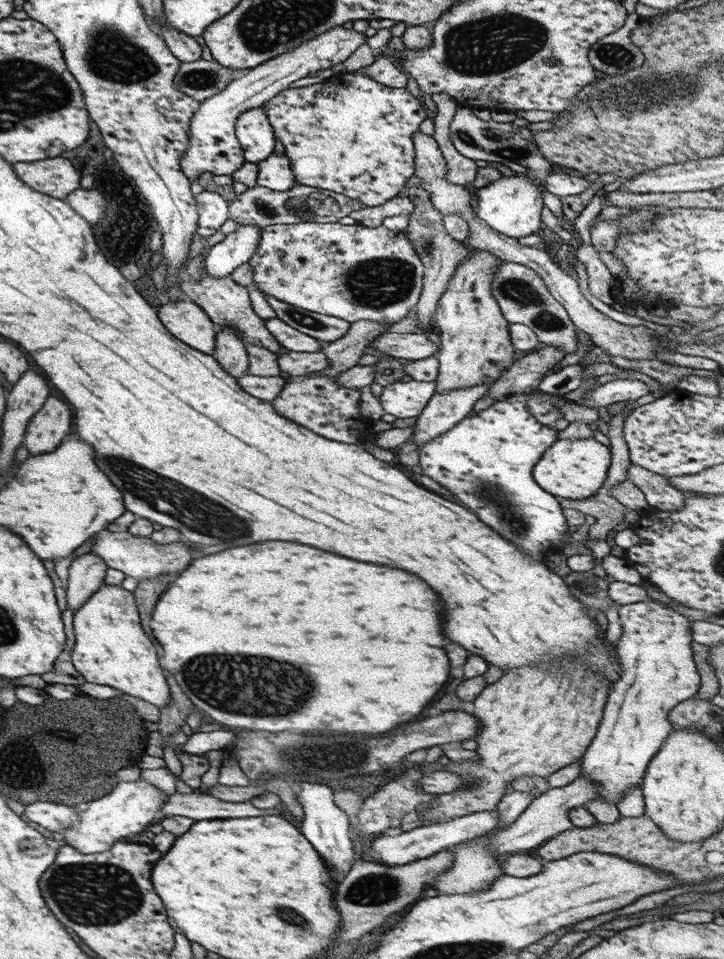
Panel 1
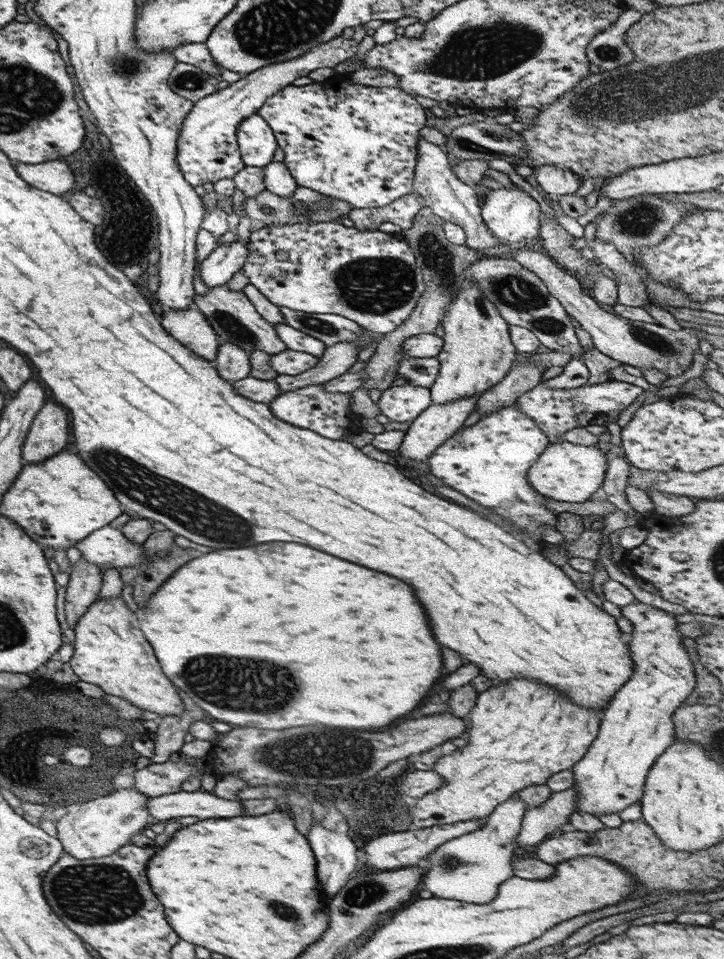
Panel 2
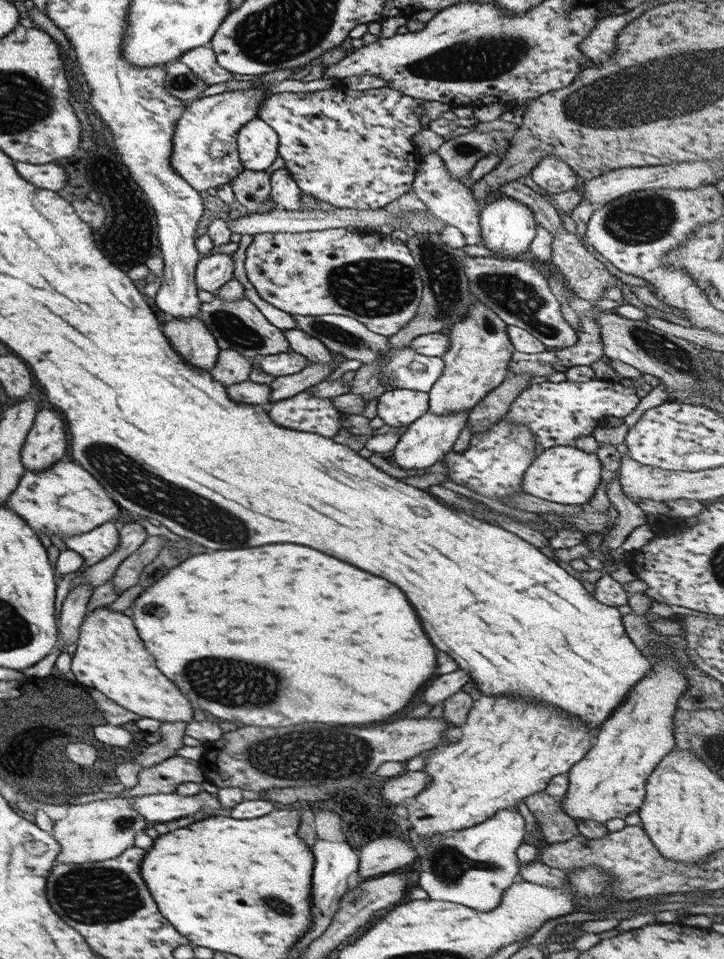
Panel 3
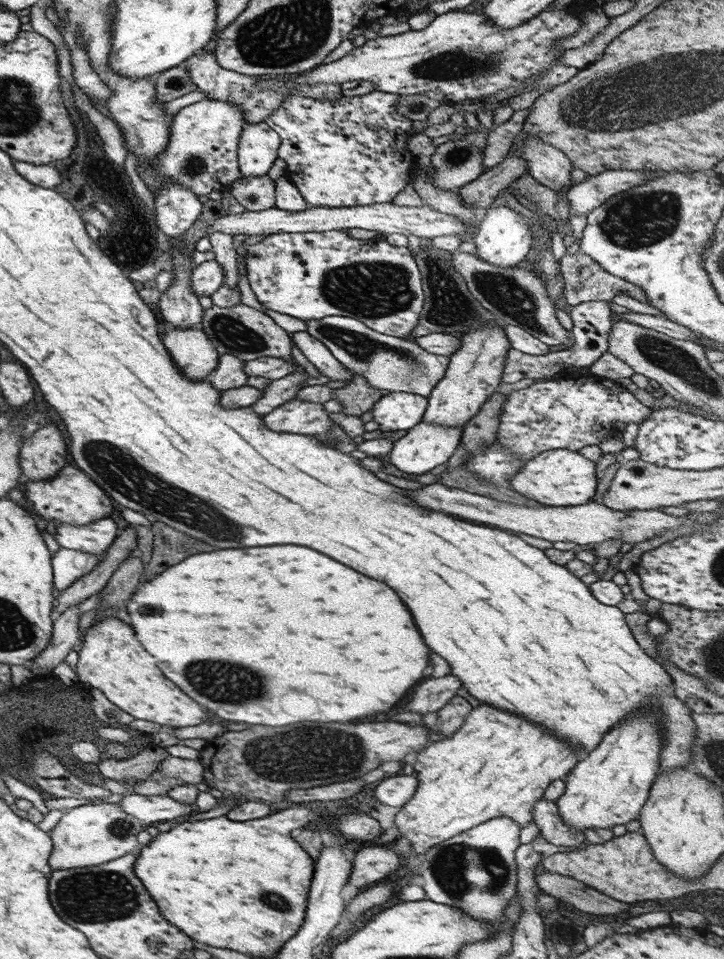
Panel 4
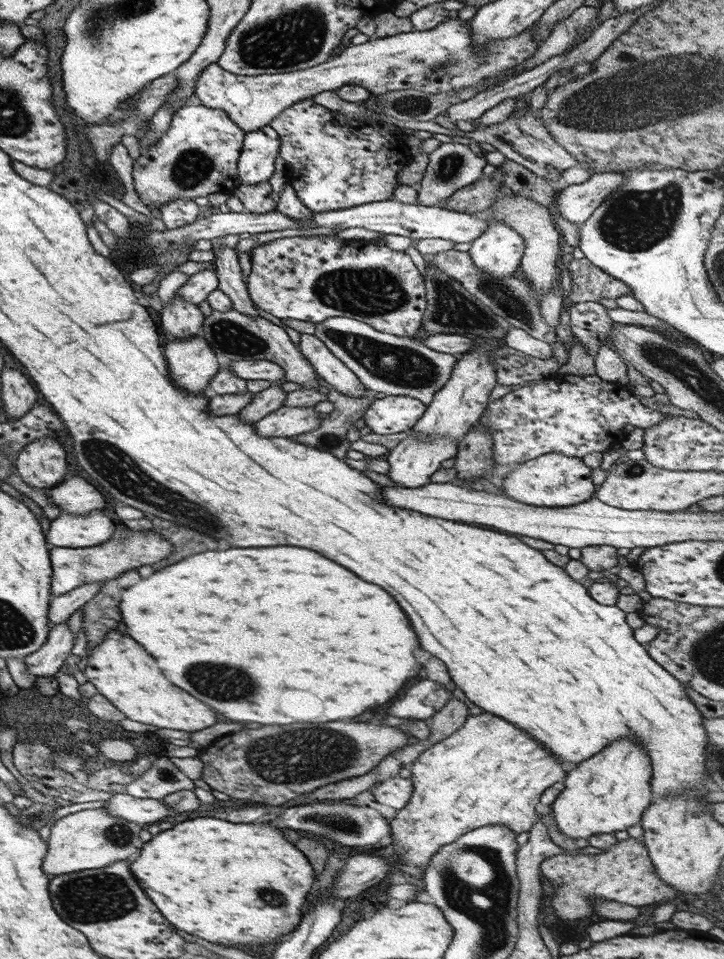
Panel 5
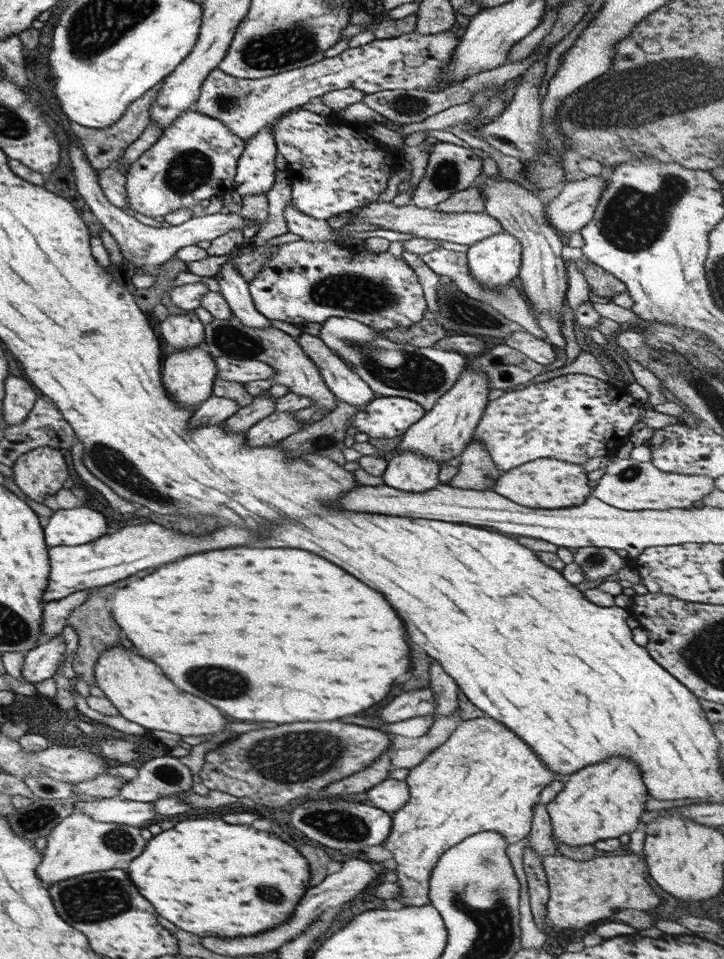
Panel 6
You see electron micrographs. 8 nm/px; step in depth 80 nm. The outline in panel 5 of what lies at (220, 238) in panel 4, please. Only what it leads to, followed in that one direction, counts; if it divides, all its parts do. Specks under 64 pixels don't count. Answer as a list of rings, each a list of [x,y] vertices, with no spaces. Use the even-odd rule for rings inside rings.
[[[221,248],[217,250],[217,254],[214,254],[214,260],[217,289],[229,298],[232,308],[247,316],[258,315],[249,299],[246,283],[241,280],[237,252],[229,248]]]

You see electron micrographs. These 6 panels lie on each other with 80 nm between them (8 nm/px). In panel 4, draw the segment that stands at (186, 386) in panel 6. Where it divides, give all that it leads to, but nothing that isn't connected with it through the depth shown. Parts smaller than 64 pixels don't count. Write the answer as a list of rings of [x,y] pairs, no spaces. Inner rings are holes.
[[[198,326],[169,330],[163,334],[161,342],[173,360],[173,366],[190,381],[204,379],[217,368],[219,354]]]

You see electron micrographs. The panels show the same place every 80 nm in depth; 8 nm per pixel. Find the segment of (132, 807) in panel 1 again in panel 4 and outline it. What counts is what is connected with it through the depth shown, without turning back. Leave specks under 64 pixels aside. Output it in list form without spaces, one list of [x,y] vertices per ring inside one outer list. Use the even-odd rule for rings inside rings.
[[[87,803],[68,809],[58,818],[48,832],[51,840],[51,853],[48,865],[52,870],[95,866],[119,858],[127,852],[139,852],[135,836],[144,829],[144,824],[126,813],[119,803]]]

